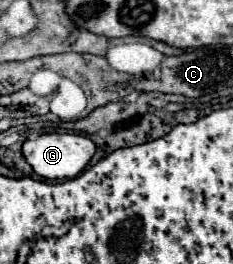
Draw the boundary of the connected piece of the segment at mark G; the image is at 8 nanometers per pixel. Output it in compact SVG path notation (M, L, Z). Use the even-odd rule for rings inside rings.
M47 133L47 135L39 135L37 139L27 139L23 143L23 155L27 157L29 165L37 175L45 179L77 177L87 167L93 153L95 153L95 143L89 137L77 133Z

